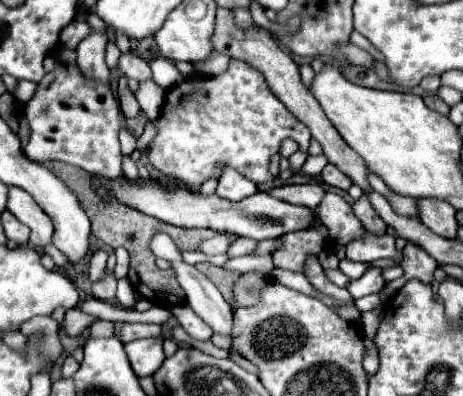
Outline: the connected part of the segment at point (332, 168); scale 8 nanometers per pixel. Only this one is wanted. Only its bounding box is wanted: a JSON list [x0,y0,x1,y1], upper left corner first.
[322,163,352,189]

